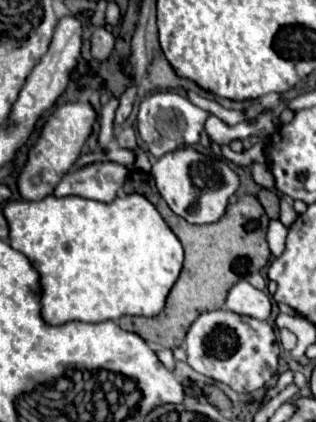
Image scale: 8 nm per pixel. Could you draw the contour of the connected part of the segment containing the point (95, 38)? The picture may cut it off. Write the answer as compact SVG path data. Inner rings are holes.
M104 26L96 28L96 30L92 32L92 36L90 36L90 54L92 54L92 58L94 58L96 62L106 60L106 58L110 56L112 48L114 48L114 42L116 42L114 36L112 36Z

